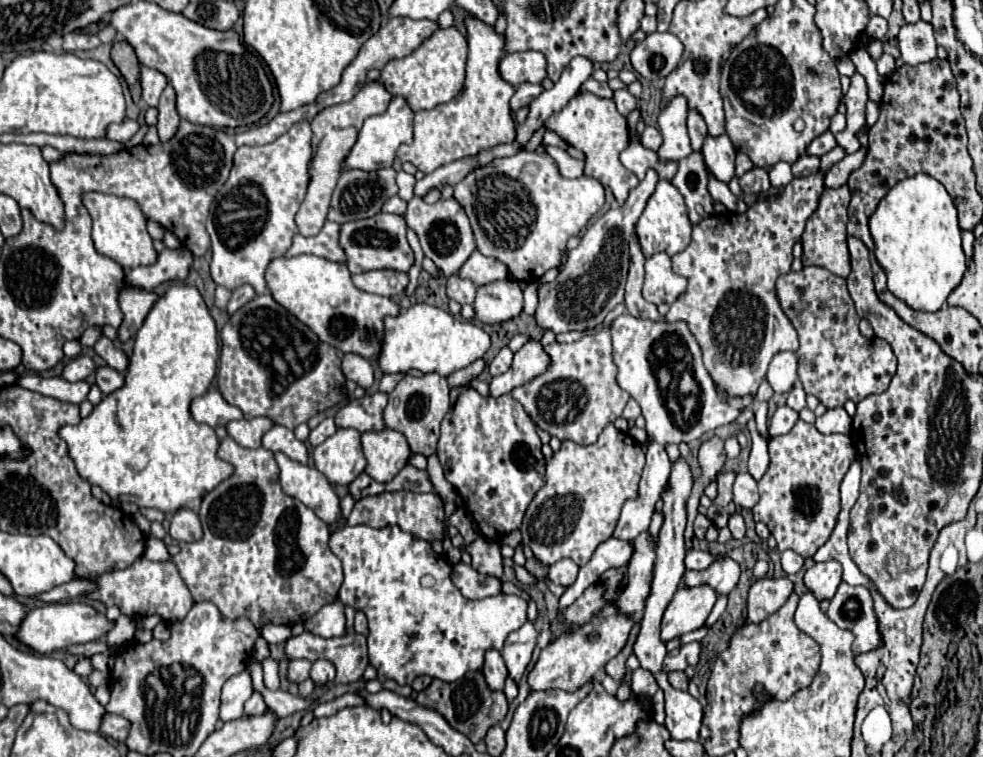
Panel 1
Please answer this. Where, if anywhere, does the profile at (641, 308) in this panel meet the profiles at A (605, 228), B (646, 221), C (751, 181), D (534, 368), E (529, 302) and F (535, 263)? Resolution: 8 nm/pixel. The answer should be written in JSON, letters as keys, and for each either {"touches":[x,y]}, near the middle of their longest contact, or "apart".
{"A":{"touches":[628,253]},"B":{"touches":[640,246]},"C":"apart","D":"apart","E":"apart","F":"apart"}

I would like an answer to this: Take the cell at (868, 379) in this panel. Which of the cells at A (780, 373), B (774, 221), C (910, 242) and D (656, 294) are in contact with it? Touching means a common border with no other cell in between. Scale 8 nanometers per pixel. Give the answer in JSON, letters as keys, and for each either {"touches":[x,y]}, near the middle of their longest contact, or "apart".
{"A":{"touches":[797,366]},"B":{"touches":[783,310]},"C":"apart","D":"apart"}

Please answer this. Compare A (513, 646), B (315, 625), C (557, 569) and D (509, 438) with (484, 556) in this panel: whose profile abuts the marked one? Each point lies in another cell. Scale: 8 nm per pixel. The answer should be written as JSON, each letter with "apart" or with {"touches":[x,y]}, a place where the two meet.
{"A":"apart","B":"apart","C":"apart","D":{"touches":[489,539]}}

